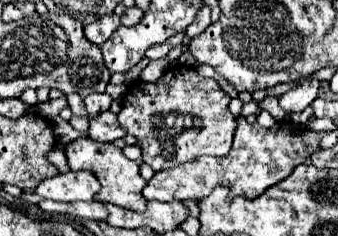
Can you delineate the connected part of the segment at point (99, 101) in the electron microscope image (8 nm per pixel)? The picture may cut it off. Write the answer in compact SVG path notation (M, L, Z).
M94 92L94 94L88 94L88 96L84 98L84 102L86 102L88 118L92 118L92 116L96 116L96 112L104 112L104 110L110 108L112 96L106 94L106 92L102 92L102 94L96 94L96 92Z

